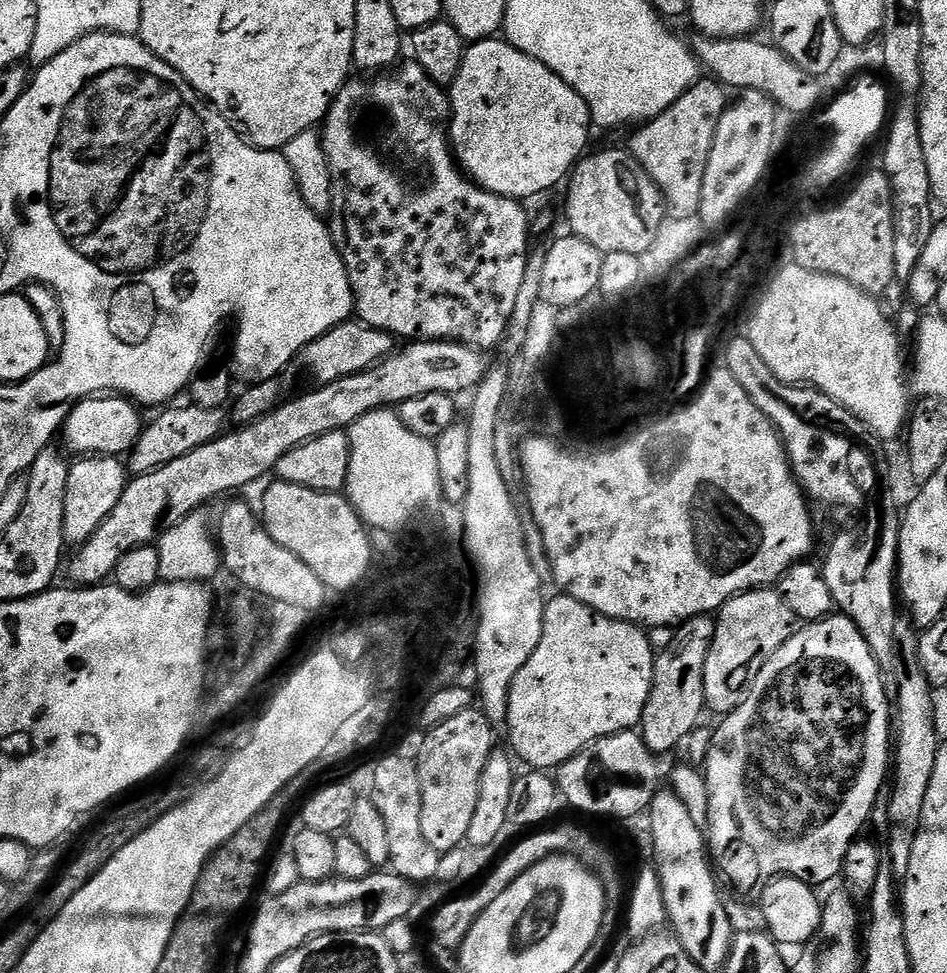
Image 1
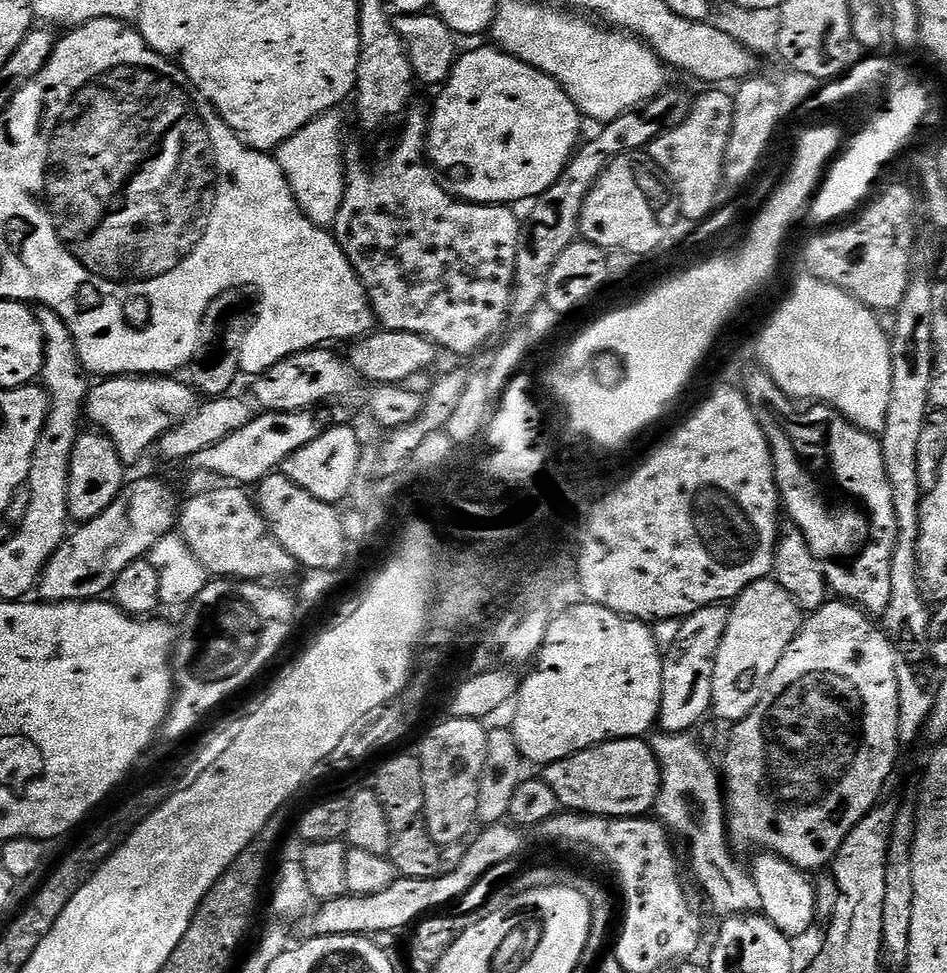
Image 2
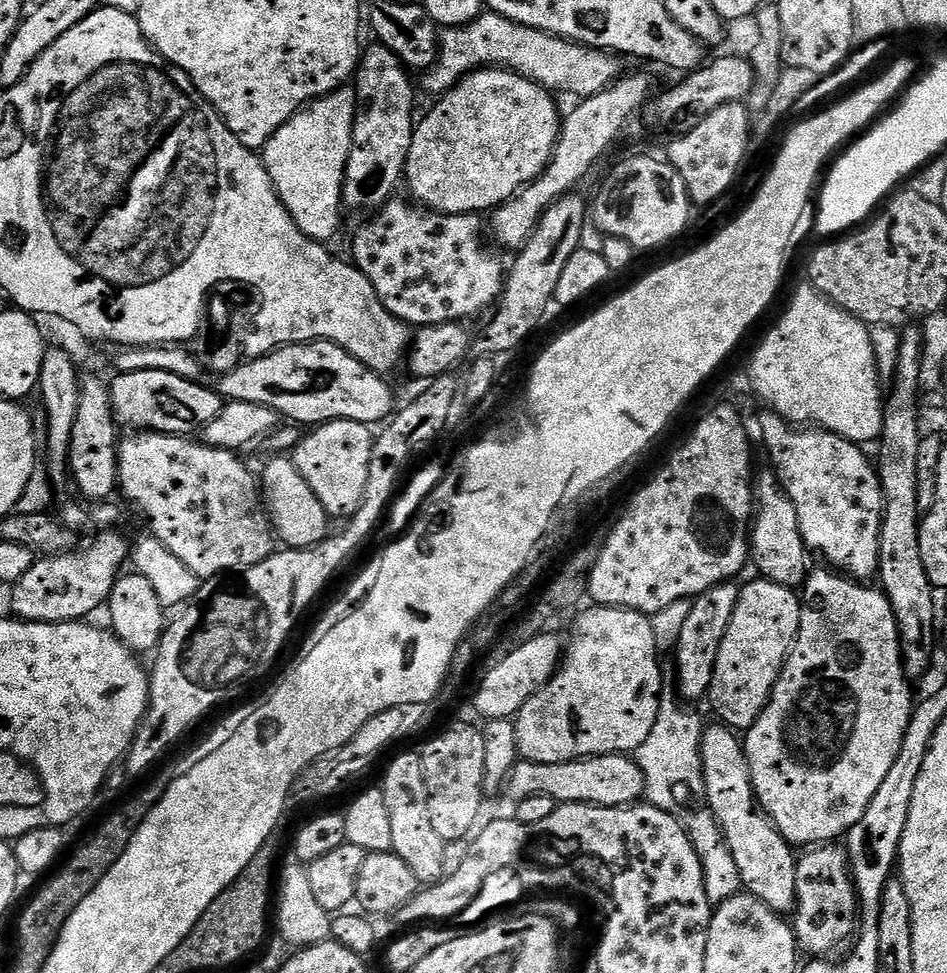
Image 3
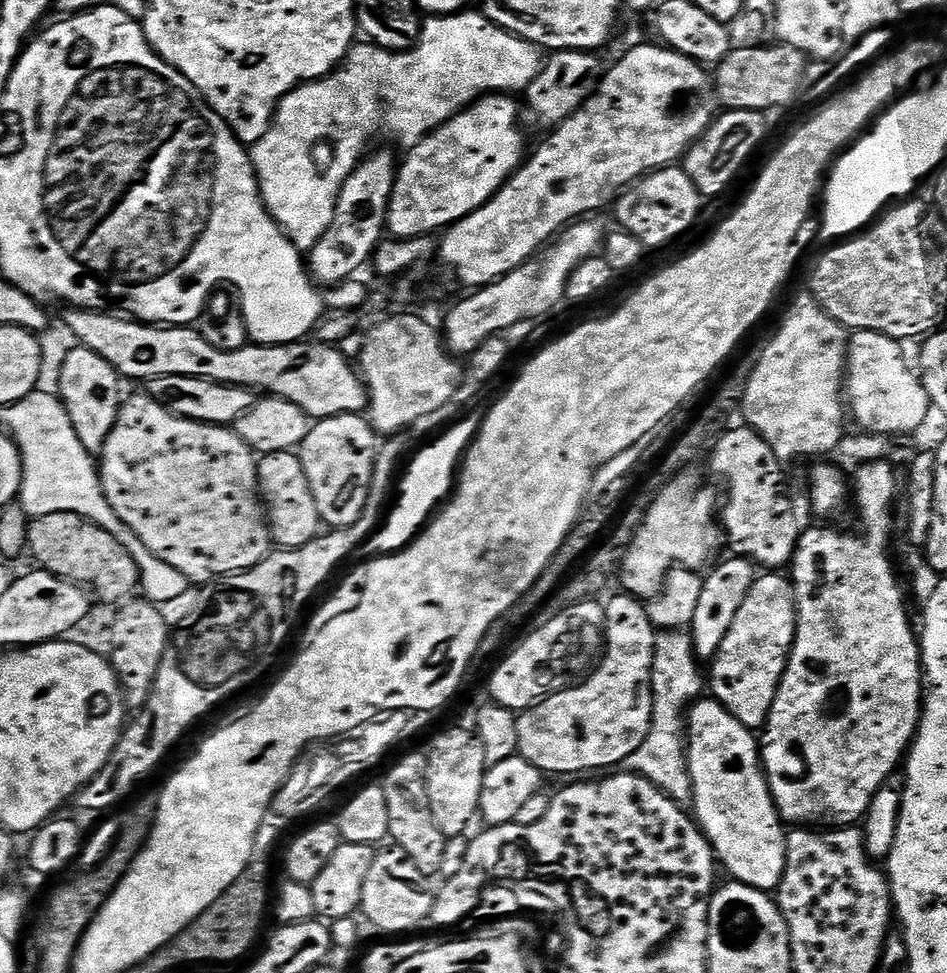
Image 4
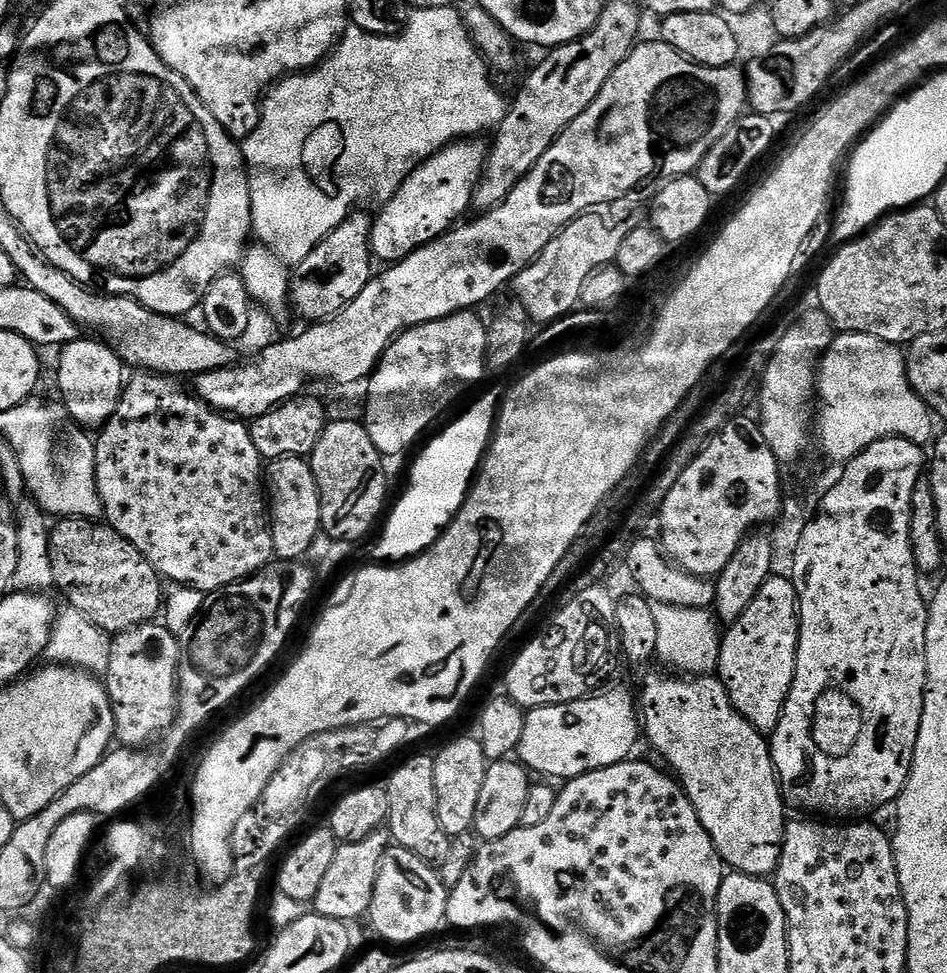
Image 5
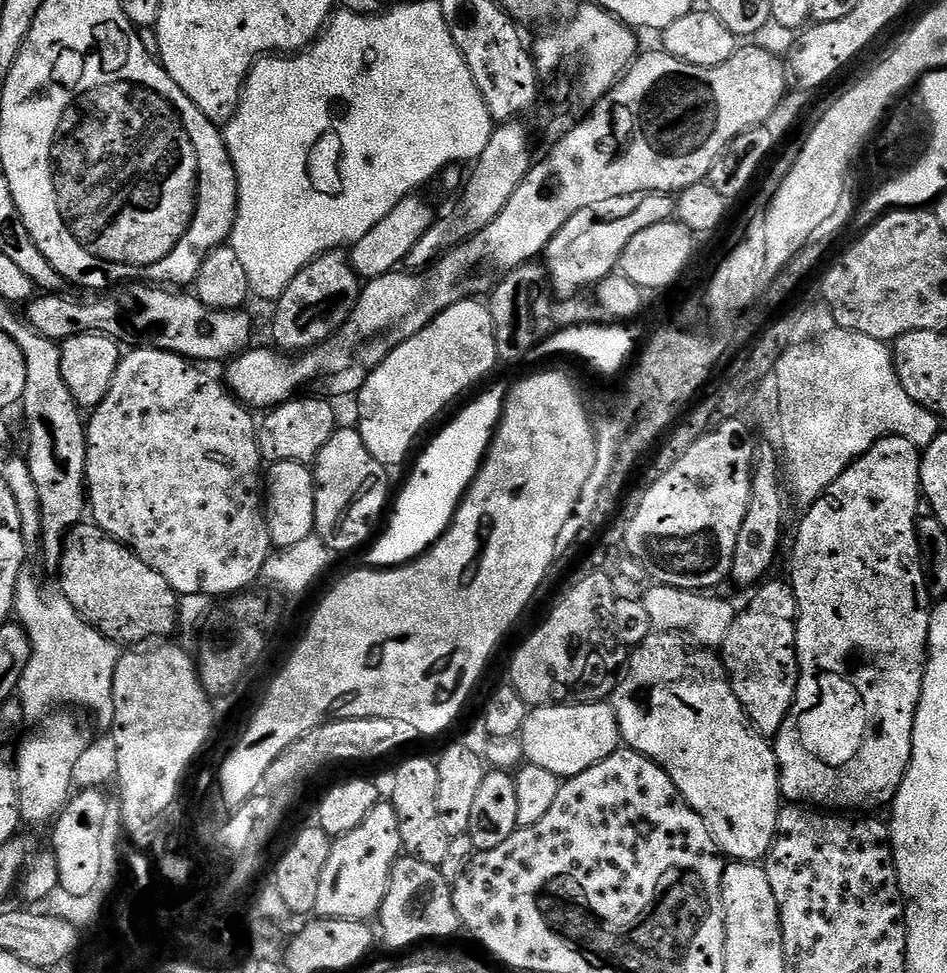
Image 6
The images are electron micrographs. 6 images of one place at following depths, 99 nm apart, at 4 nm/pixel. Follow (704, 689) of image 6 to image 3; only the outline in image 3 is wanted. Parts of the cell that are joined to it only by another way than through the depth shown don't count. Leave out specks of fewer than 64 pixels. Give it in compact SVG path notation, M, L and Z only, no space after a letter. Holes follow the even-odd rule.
M727 726L719 727L705 727L704 739L700 742L708 805L724 831L730 854L734 854L740 882L747 895L758 897L763 904L770 906L770 910L791 913L796 907L797 853L793 845L782 838L775 824L758 811L741 737Z

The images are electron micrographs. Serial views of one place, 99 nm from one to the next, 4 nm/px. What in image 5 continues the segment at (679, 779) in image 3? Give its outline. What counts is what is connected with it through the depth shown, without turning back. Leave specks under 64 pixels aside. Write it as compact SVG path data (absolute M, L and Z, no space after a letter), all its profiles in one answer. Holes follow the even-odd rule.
M652 604L654 626L658 626L658 642L655 659L677 668L677 673L693 676L707 676L717 671L720 663L720 642L722 639L718 621L709 609L683 608Z

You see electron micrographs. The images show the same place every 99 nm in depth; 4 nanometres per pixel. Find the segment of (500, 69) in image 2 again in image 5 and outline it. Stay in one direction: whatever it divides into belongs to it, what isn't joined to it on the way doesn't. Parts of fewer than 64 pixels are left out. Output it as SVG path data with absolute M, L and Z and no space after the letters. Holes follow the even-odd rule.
M465 138L447 144L442 150L438 150L429 160L423 160L416 165L412 173L398 186L394 198L390 198L375 213L372 222L372 254L377 261L385 260L385 265L391 266L397 260L406 258L414 250L418 250L424 244L437 240L444 235L461 219L464 211L469 211L472 195L478 186L480 176L484 173L484 161L488 159L490 151L487 143L483 144L480 138Z

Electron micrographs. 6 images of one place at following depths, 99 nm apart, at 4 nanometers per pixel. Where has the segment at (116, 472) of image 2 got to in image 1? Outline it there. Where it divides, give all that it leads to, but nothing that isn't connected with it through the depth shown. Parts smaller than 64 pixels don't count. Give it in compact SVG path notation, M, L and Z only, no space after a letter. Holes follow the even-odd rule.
M85 456L69 467L64 511L65 545L79 546L90 539L98 526L102 526L102 522L110 518L110 510L118 506L118 498L122 498L129 479L125 465L115 456Z

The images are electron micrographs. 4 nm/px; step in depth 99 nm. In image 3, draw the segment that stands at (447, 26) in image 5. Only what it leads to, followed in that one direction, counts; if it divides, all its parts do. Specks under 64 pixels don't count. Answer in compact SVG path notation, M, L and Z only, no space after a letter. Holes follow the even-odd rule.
M485 10L477 20L447 29L440 38L440 58L427 73L428 88L435 94L447 94L465 78L481 68L495 66L517 72L528 80L535 80L553 93L569 92L575 98L587 98L611 88L622 69L613 57L599 48L587 48L585 44L573 44L558 36L514 23L497 12ZM355 87L339 88L294 113L262 149L264 169L270 174L277 196L296 225L312 240L328 242L340 228L344 171L355 117Z

